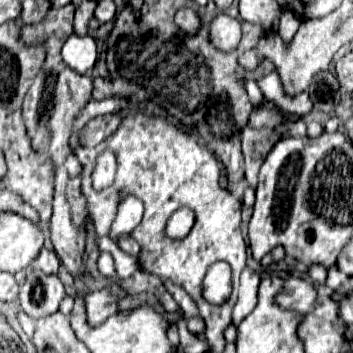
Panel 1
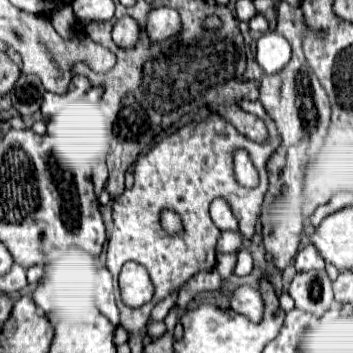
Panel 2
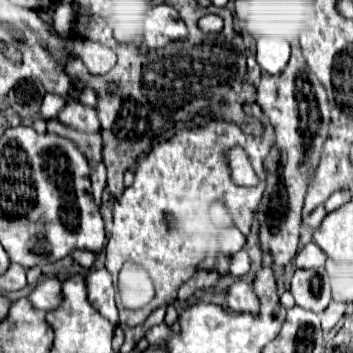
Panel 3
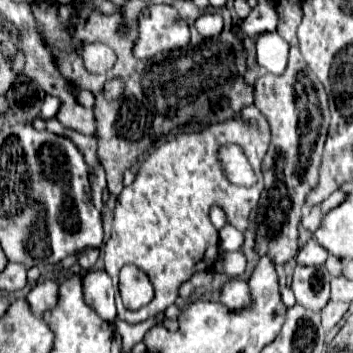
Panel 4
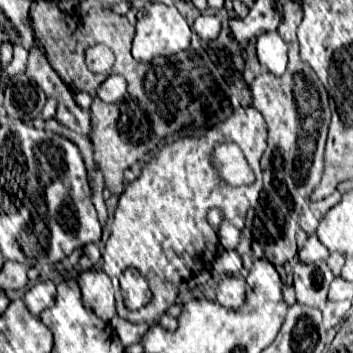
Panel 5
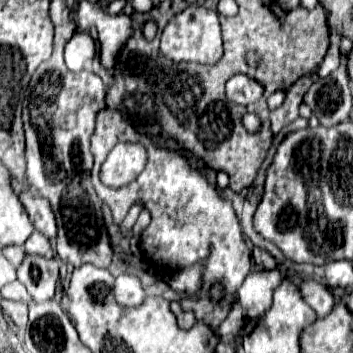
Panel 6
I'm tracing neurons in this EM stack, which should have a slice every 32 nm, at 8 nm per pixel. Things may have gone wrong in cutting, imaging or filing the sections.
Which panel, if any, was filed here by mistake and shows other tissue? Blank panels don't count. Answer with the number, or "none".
none

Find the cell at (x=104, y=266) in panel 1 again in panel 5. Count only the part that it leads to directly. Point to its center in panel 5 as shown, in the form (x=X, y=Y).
(x=230, y=262)

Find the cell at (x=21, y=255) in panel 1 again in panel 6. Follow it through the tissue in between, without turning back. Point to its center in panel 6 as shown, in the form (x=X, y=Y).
(x=0, y=210)

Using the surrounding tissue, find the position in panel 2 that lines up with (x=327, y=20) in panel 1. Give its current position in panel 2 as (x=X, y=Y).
(x=25, y=20)

